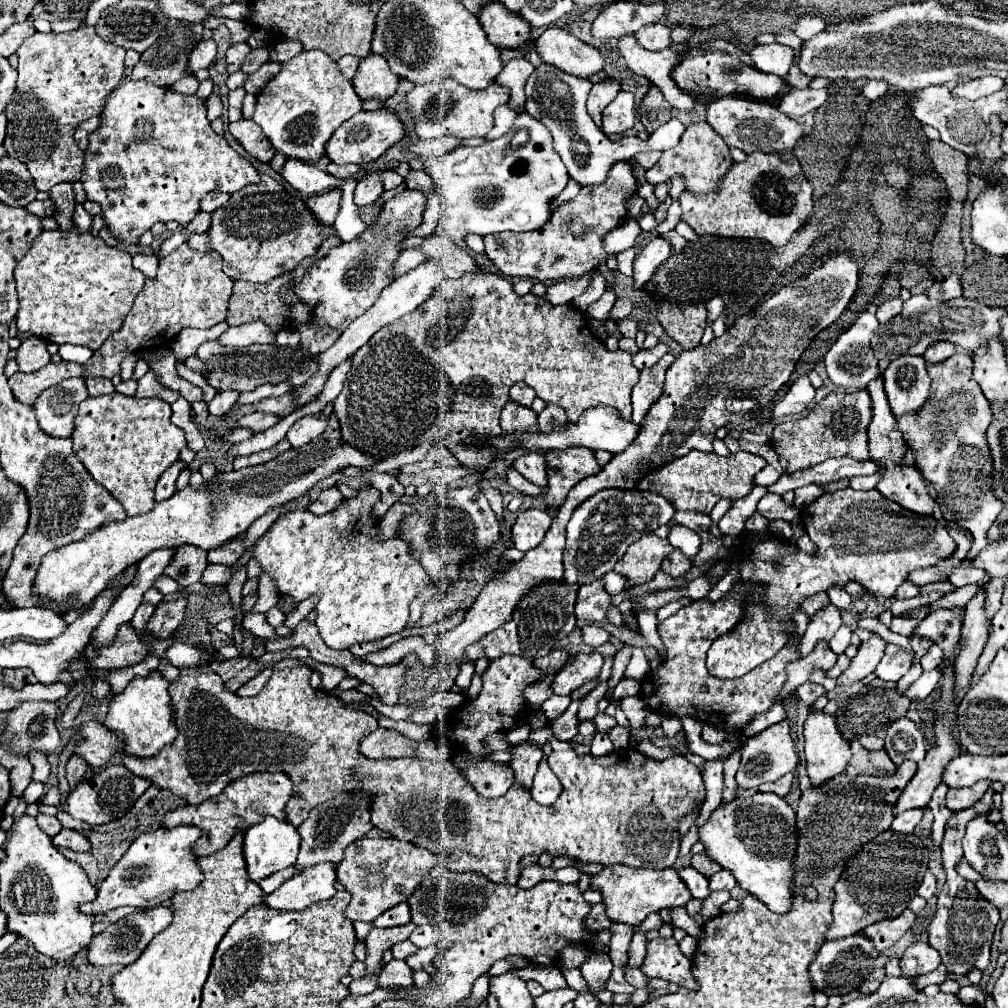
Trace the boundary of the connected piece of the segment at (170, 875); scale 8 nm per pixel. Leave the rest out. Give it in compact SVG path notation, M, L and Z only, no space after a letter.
M177 826L177 828L159 828L155 832L139 836L123 858L113 866L109 876L99 884L97 898L79 906L83 914L101 914L119 906L135 908L153 908L159 906L167 896L175 892L195 890L203 880L195 856L191 852L201 830L195 826Z

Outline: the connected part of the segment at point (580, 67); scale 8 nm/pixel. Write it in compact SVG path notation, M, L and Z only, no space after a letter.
M547 28L535 40L535 52L545 64L579 78L601 72L605 64L603 56L593 46L575 38L565 28Z

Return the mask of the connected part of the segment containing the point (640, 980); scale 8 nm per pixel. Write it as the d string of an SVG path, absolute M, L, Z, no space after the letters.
M625 968L625 980L635 988L647 988L647 976L641 968Z

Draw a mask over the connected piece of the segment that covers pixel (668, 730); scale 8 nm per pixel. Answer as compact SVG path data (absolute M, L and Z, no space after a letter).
M665 716L661 722L665 736L673 736L681 730L681 720L675 716Z

